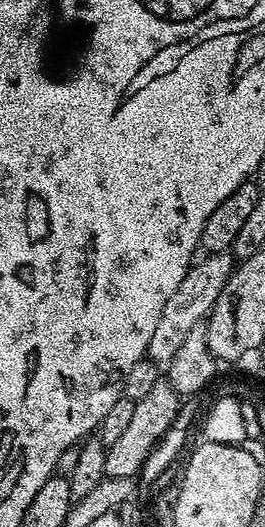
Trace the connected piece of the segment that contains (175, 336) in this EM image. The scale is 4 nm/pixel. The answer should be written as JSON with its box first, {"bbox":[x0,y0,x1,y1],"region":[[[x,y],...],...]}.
{"bbox":[147,252,235,367],"region":[[[232,252],[210,253],[202,262],[190,265],[187,275],[183,275],[183,283],[175,287],[175,295],[167,299],[167,307],[163,307],[163,315],[159,315],[159,324],[155,327],[155,335],[151,335],[151,343],[147,357],[158,367],[165,367],[174,358],[182,346],[183,339],[190,334],[196,324],[208,318],[213,304],[219,299],[219,291],[227,283],[227,279],[235,268],[235,258]]]}

